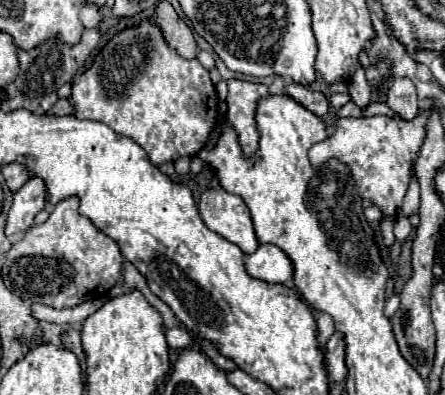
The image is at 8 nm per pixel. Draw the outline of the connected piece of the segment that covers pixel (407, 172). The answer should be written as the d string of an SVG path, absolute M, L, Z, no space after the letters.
M419 113L413 121L403 119L389 119L389 117L363 117L363 119L339 119L335 135L327 137L327 141L321 141L311 147L309 157L315 167L319 167L323 161L337 157L343 161L359 187L359 193L363 199L369 199L371 203L379 205L383 215L391 215L401 205L409 179L411 179L411 163L417 159L419 147L425 137L425 121L427 113Z

